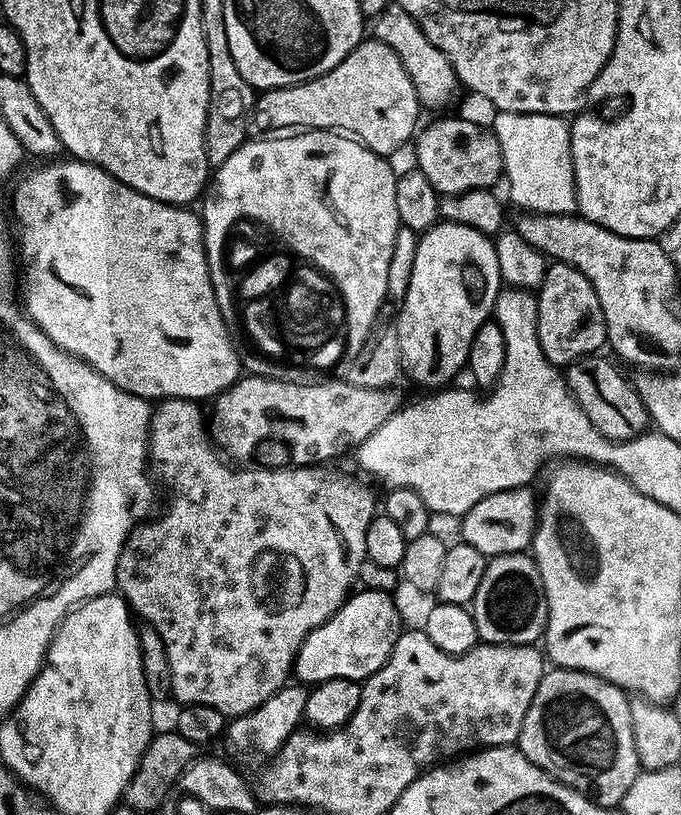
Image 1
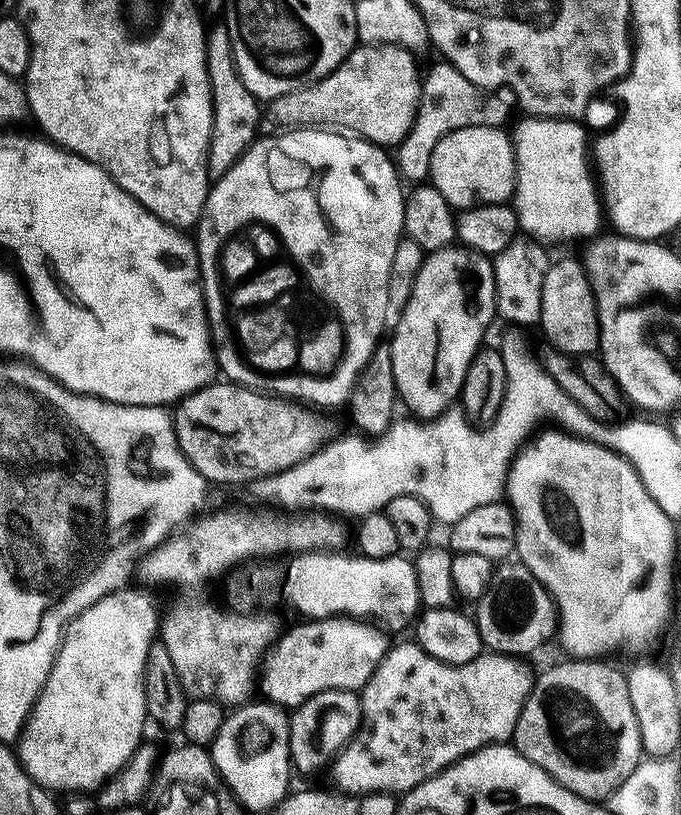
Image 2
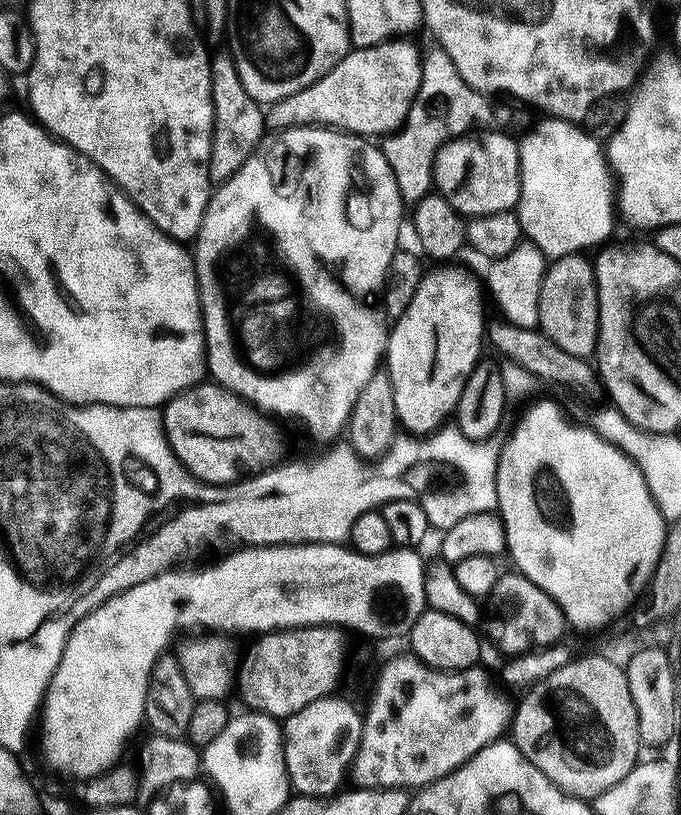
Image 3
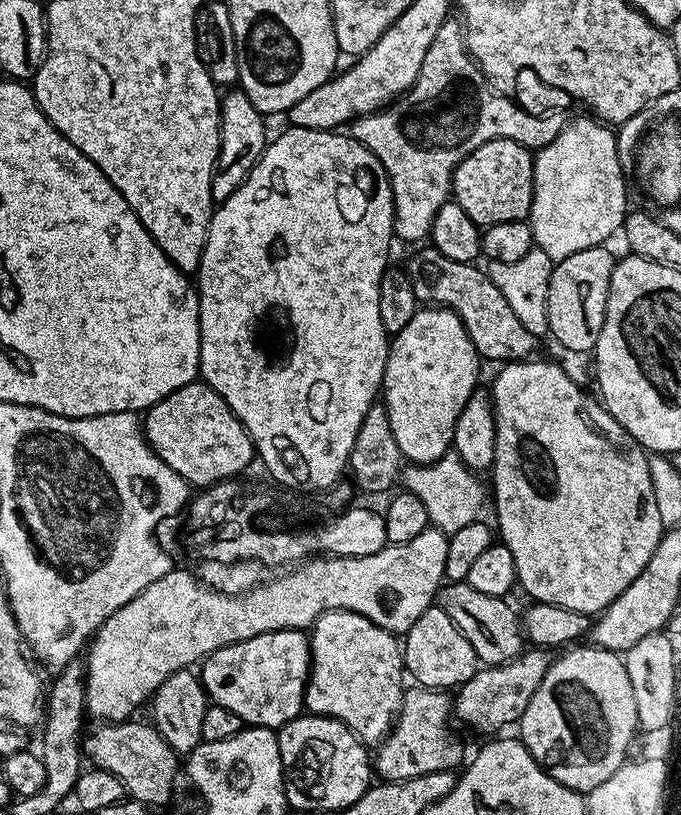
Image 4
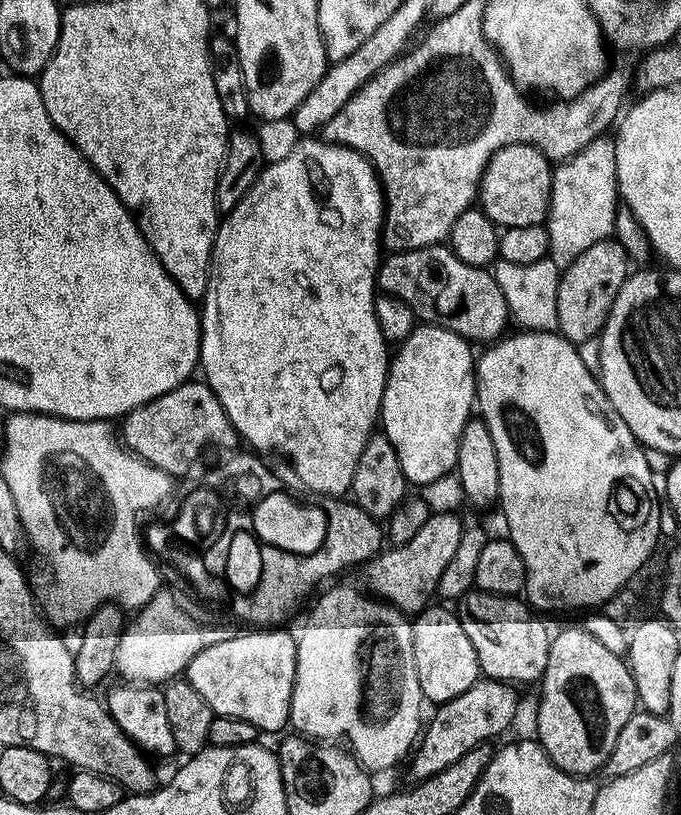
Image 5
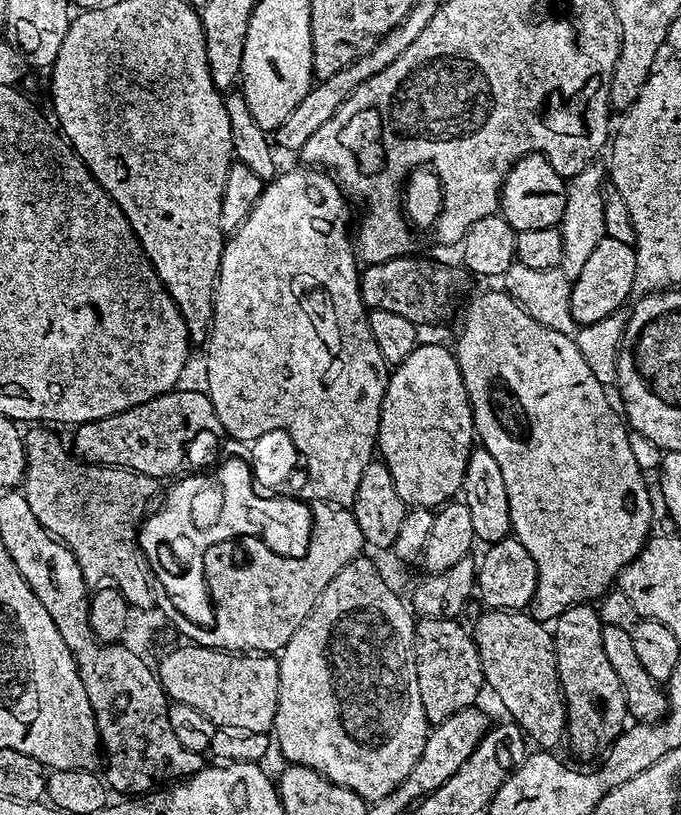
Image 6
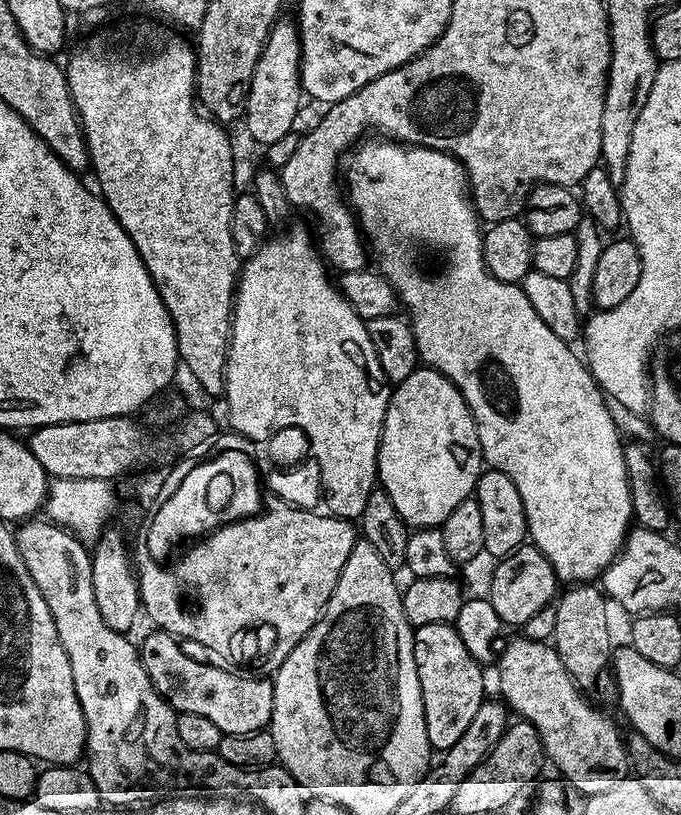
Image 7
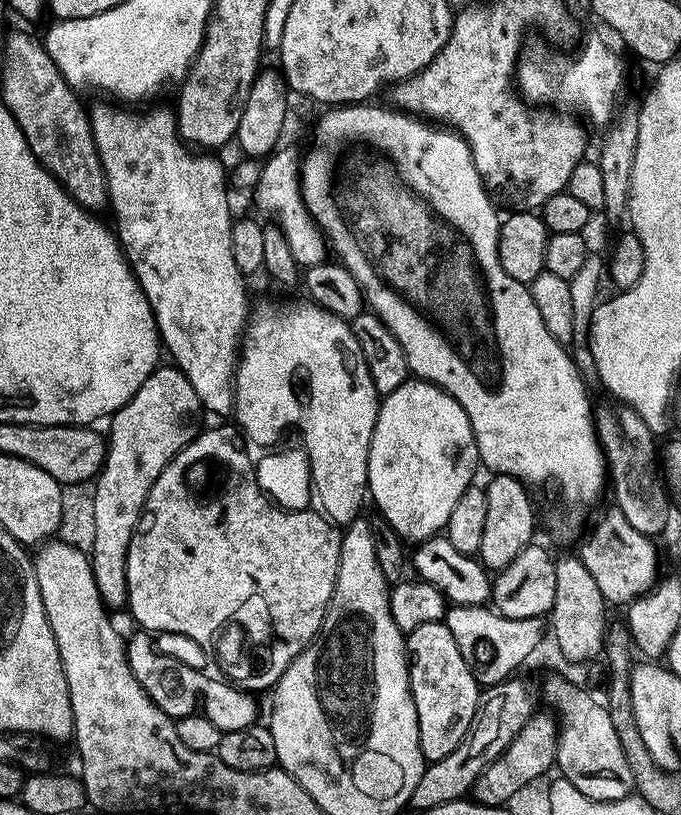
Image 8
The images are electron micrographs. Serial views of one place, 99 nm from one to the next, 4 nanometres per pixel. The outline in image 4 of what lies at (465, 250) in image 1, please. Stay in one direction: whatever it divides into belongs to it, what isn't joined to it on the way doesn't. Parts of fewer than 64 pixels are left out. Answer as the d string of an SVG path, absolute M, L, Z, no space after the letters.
M421 307L408 325L402 326L402 330L391 337L388 361L384 367L382 403L388 409L390 430L394 430L394 442L398 442L398 450L405 461L433 464L435 460L449 455L458 414L462 414L470 394L478 386L476 375L480 372L480 364L481 357L476 355L476 347L464 329L464 323L458 313L451 312L449 308Z

